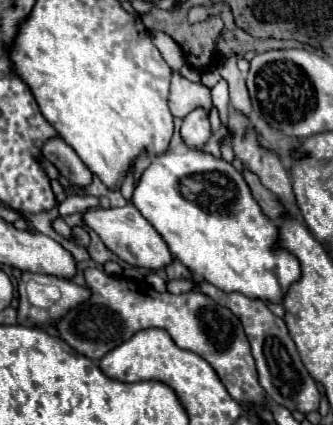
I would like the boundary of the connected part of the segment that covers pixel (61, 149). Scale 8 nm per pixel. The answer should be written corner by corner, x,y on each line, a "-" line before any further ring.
50,137
42,147
40,153
74,185
88,185
92,181
90,169
80,161
76,151
64,143
60,137

